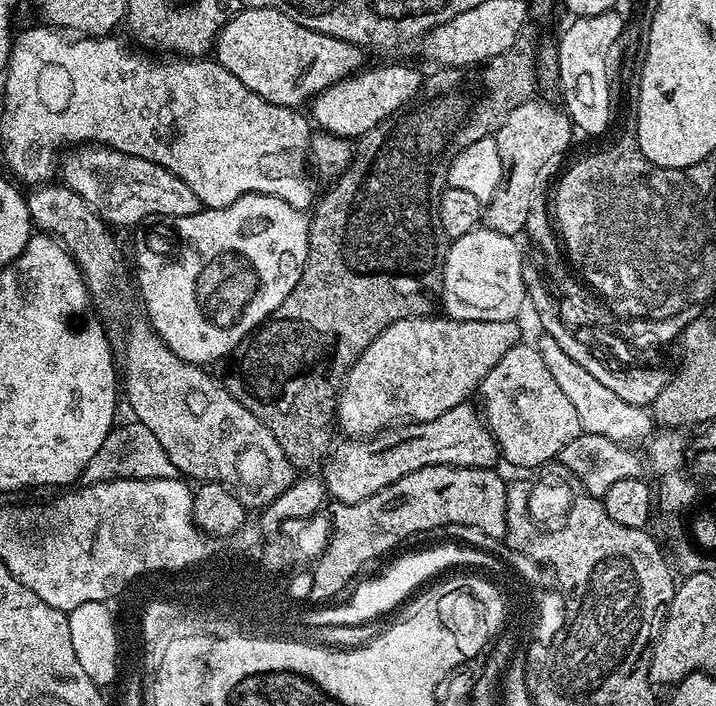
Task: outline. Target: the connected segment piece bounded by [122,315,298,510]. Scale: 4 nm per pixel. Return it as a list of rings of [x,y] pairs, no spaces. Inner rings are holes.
[[[143,315],[136,316],[124,332],[128,337],[124,340],[124,368],[122,364],[122,392],[128,395],[131,414],[137,421],[150,428],[158,438],[177,473],[183,477],[193,476],[196,482],[219,482],[225,488],[232,489],[245,509],[264,510],[276,501],[290,485],[298,479],[297,469],[292,467],[290,458],[286,458],[286,450],[278,446],[278,438],[270,434],[267,426],[238,398],[234,398],[224,389],[223,383],[211,376],[207,367],[198,364],[185,364],[162,342],[162,338],[152,328],[152,321]]]

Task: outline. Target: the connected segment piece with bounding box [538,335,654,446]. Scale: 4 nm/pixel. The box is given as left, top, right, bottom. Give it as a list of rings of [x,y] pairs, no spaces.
[[[546,335],[539,337],[538,347],[542,354],[542,362],[550,370],[550,375],[554,377],[554,382],[558,382],[562,394],[566,394],[568,401],[574,405],[574,410],[578,410],[578,422],[581,432],[590,434],[602,434],[602,438],[610,438],[614,442],[625,446],[636,446],[639,440],[647,441],[654,432],[654,417],[648,408],[634,406],[626,402],[623,398],[618,398],[618,394],[607,386],[602,386],[594,374],[590,374],[583,366],[578,366],[554,338]]]

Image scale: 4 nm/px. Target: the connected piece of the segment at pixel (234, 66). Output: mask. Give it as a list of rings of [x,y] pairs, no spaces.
[[[241,7],[240,11],[235,12],[222,25],[214,45],[214,59],[226,66],[226,70],[230,70],[230,74],[234,74],[234,78],[238,78],[242,86],[254,90],[254,94],[258,94],[266,102],[294,109],[307,105],[312,97],[329,88],[334,82],[361,71],[365,61],[363,62],[364,56],[360,52],[363,51],[357,45],[342,38],[334,38],[330,34],[322,34],[318,30],[302,26],[299,18],[283,8]]]

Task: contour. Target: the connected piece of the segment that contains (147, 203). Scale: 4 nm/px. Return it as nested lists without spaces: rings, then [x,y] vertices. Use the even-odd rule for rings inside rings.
[[[95,142],[85,143],[83,146],[76,146],[71,149],[68,157],[63,157],[58,172],[62,177],[64,187],[74,190],[109,226],[116,224],[140,224],[151,216],[177,216],[183,218],[190,214],[198,214],[202,211],[202,205],[198,194],[182,182],[170,170],[158,166],[154,162],[146,162],[146,158],[138,158],[134,154],[119,152],[103,144]]]

